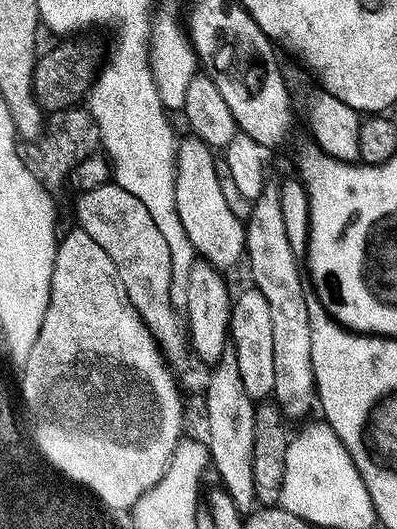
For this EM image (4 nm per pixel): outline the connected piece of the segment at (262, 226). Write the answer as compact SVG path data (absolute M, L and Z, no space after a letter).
M265 186L264 192L253 202L246 222L244 250L246 264L252 270L251 282L265 297L273 322L275 382L272 397L285 418L298 419L312 407L314 409L317 400L310 361L310 313L306 309L310 295L304 292L306 279L302 274L301 260L300 263L296 260L299 259L298 252L290 245L290 237L286 237L279 186Z

